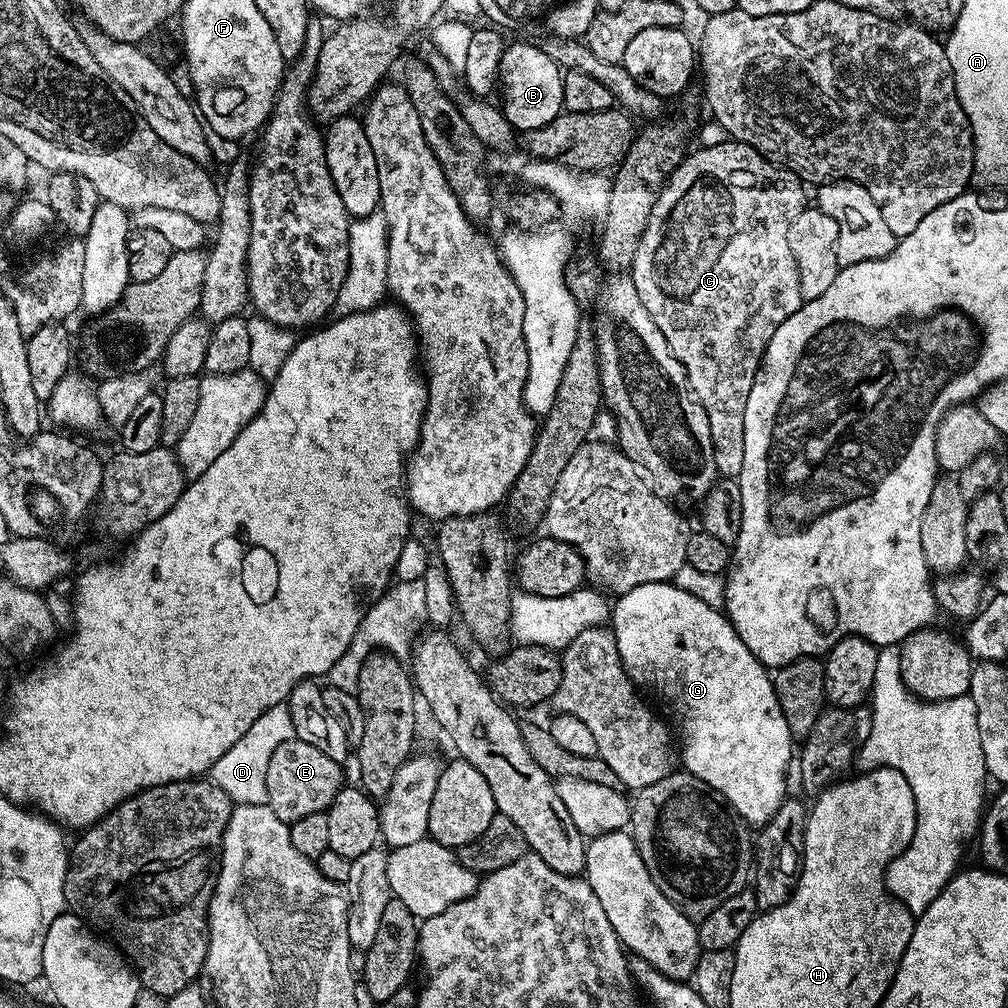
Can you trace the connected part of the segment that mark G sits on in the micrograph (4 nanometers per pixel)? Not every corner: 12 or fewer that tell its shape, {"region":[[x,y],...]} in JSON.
{"region":[[675,582],[619,593],[626,674],[749,825],[794,738],[769,669]]}

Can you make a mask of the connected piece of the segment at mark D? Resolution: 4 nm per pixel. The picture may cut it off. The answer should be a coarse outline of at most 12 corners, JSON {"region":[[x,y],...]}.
{"region":[[287,703],[270,706],[210,769],[237,804],[267,804],[266,769],[295,739]]}

